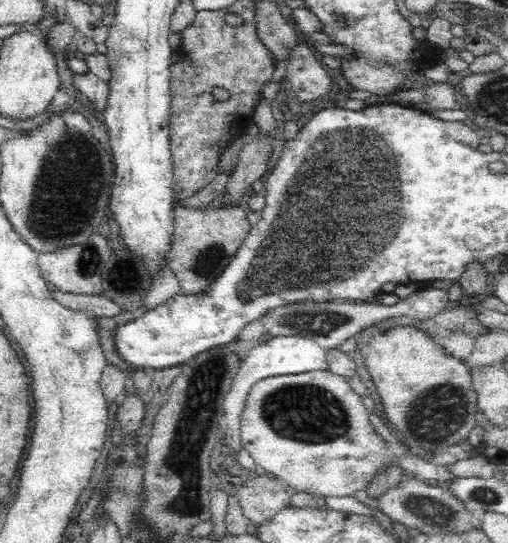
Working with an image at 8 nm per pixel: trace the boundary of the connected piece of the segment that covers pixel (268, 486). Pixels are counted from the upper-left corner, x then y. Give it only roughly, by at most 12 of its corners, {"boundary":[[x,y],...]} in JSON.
{"boundary":[[249,478],[237,496],[248,522],[267,524],[292,500],[279,483]]}

